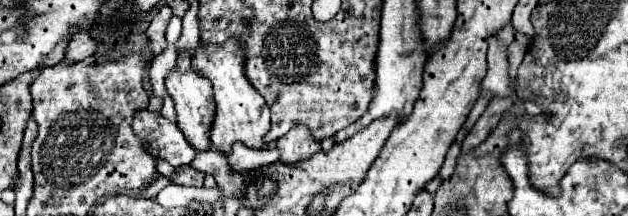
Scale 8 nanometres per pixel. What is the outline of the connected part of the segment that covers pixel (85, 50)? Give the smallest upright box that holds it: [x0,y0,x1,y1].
[63,31,97,63]

